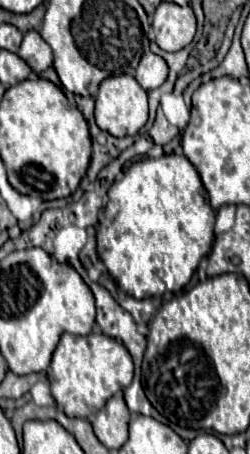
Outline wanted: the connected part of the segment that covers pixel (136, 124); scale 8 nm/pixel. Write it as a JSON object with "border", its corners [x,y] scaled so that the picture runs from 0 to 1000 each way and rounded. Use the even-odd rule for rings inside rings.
{"border":[[[516,163],[436,167],[396,185],[396,220],[380,216],[380,264],[396,251],[396,282],[452,300],[540,300],[588,269],[588,203]]]}

